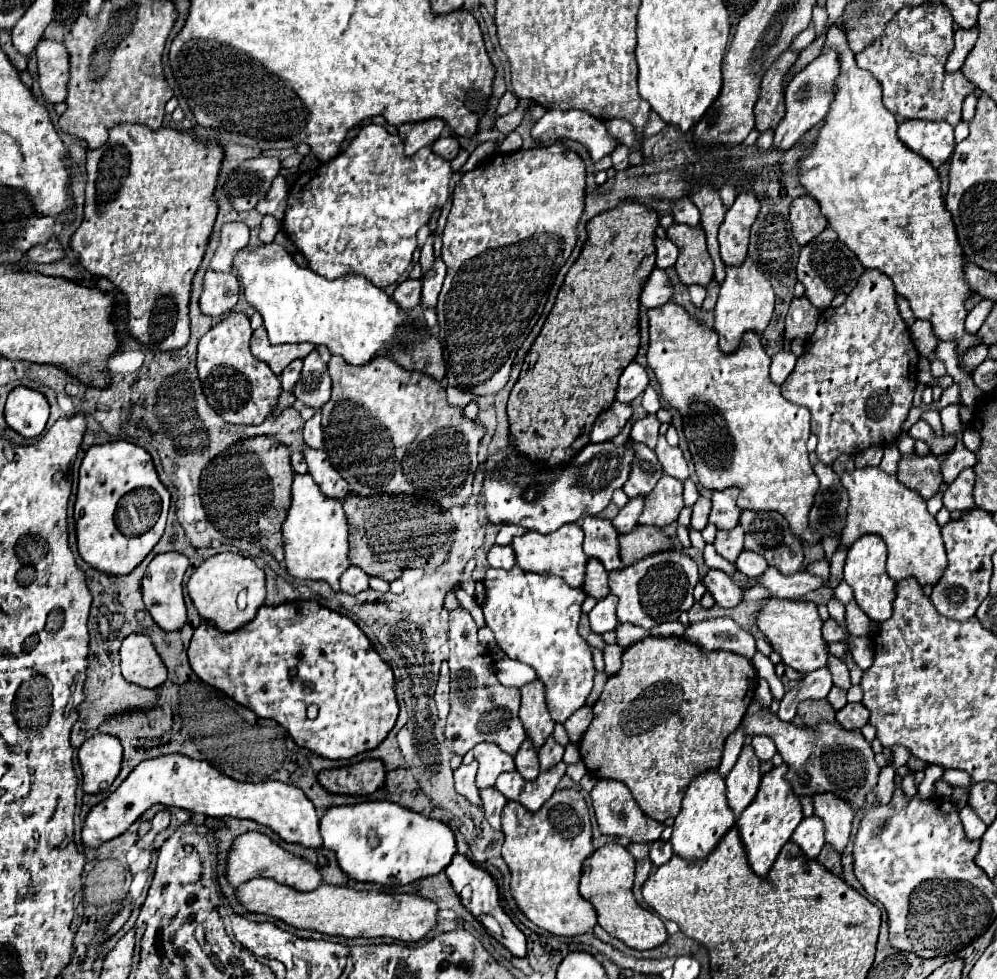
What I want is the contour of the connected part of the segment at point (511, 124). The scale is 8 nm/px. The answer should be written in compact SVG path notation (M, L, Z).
M519 100L519 108L517 108L517 110L513 110L511 114L499 116L499 118L495 120L495 130L503 132L503 134L513 132L513 130L515 130L515 126L521 122L521 114L523 114L523 110L525 110L529 104L531 104L529 100Z

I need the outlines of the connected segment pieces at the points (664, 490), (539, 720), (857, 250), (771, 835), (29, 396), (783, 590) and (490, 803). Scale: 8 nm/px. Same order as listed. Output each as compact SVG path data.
M661 476L655 488L649 492L645 510L639 518L639 524L649 526L667 526L677 520L683 508L683 482L671 476Z
M533 680L521 690L521 710L519 718L527 730L527 736L533 740L533 746L539 748L547 736L553 734L553 718L549 714L547 702L545 702L545 686L541 680Z
M813 6L811 24L815 26L817 38L825 34L821 52L837 52L839 76L835 80L835 94L825 122L821 128L817 128L817 140L813 142L813 148L807 148L809 154L797 162L799 182L809 196L819 202L821 214L837 232L839 240L845 242L847 248L859 258L859 262L865 268L885 272L893 280L897 294L909 300L915 318L929 320L939 340L957 340L959 356L963 356L969 348L977 346L979 340L975 334L965 334L963 330L967 316L963 304L971 296L971 290L963 280L963 250L957 242L951 214L941 198L939 174L929 162L925 162L925 158L909 152L909 148L897 138L897 120L881 102L879 82L869 72L857 68L855 54L849 48L845 32L841 32L841 26L827 22L825 6Z
M781 764L781 766L775 766L773 770L769 770L767 774L763 774L757 796L753 798L751 806L745 808L745 812L737 818L737 828L743 838L743 844L745 844L745 850L749 856L749 864L757 876L767 876L781 846L791 838L793 830L803 820L803 810L801 810L799 798L795 796L793 788L791 788L791 782L787 780L787 770L789 770L789 766Z
M17 386L9 392L5 420L11 430L21 434L23 438L35 438L45 430L47 418L49 404L41 392L25 386Z
M769 566L765 570L765 574L757 576L757 578L749 578L739 570L735 570L735 574L731 578L743 590L761 586L761 588L769 590L771 596L775 596L775 598L793 598L793 600L805 596L809 590L817 590L823 584L817 576L811 576L807 572L797 572L793 576L785 576L775 566Z
M483 788L481 800L483 800L483 812L485 812L487 822L495 830L499 830L501 828L501 810L503 810L507 798L503 794L499 794L499 790L495 790L495 788Z

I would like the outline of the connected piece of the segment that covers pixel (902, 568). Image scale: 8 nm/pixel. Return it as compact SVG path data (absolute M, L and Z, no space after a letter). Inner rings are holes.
M873 466L855 468L853 472L845 470L841 484L849 492L849 510L839 548L849 548L863 534L879 534L889 550L887 572L893 580L913 576L921 586L935 584L947 566L947 556L939 526L935 516L927 512L925 500L907 486L901 486L895 476L889 476Z

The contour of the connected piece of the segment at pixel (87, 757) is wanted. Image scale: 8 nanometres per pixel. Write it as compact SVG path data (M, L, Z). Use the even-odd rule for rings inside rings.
M97 734L79 748L83 790L87 794L105 792L121 770L121 742L109 734Z

